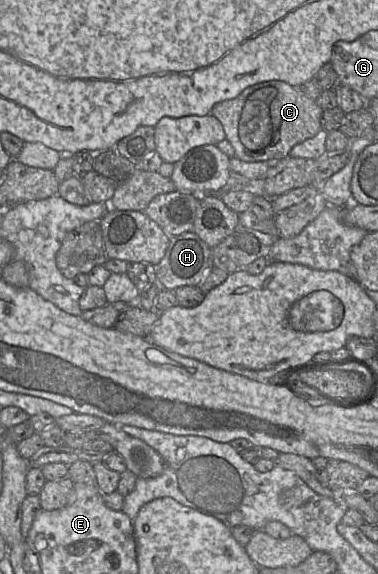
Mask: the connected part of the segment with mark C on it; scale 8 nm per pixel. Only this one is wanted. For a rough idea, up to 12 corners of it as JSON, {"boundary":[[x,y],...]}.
{"boundary":[[280,80],[210,111],[234,157],[268,163],[322,128],[316,100]]}

